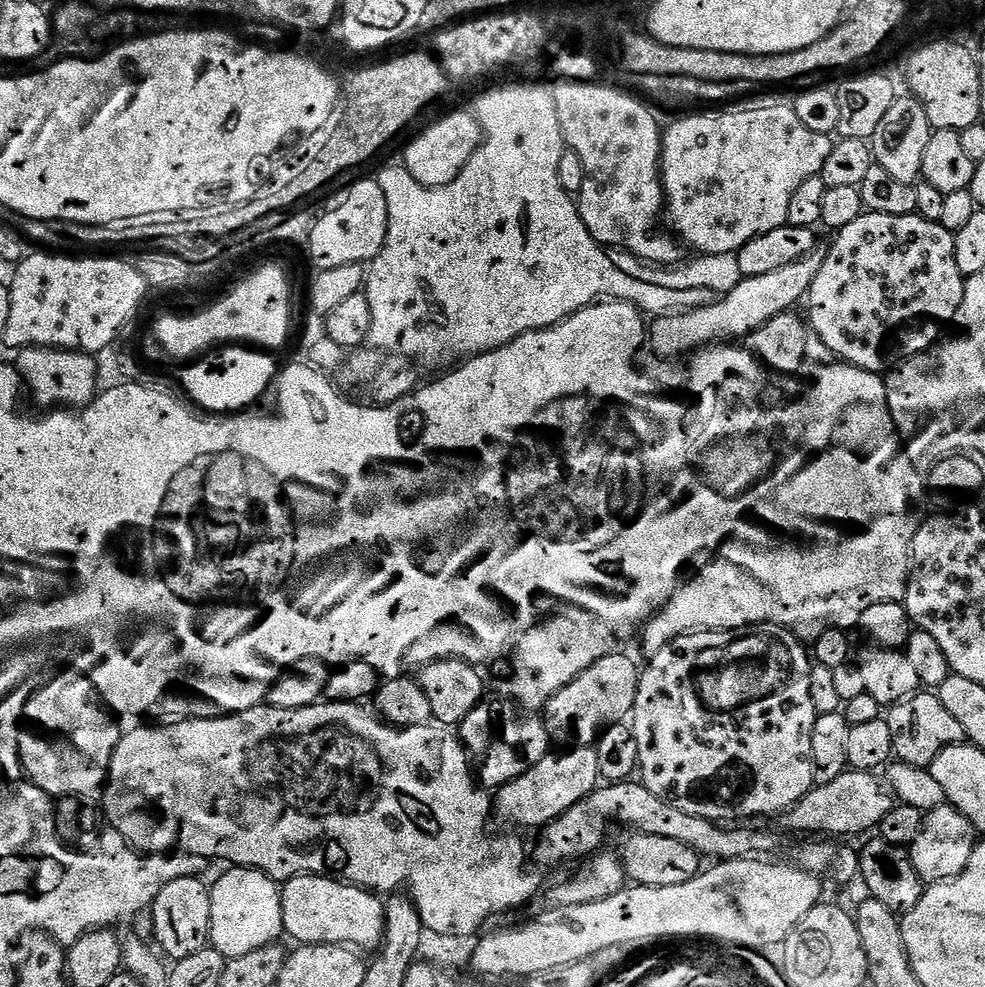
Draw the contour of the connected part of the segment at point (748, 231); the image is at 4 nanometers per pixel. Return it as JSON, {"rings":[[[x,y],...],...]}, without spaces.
{"rings":[[[772,104],[769,108],[748,108],[745,112],[716,112],[720,110],[700,110],[695,114],[684,114],[676,120],[672,125],[667,125],[664,137],[664,154],[662,157],[662,179],[664,182],[664,198],[666,201],[666,220],[670,225],[671,231],[685,245],[688,244],[697,253],[706,255],[726,254],[727,252],[739,252],[742,246],[746,246],[746,242],[750,242],[750,238],[758,238],[758,234],[766,234],[770,230],[780,228],[788,223],[788,215],[790,214],[790,198],[794,198],[794,193],[798,191],[798,186],[802,186],[802,182],[806,182],[806,178],[814,178],[820,175],[822,166],[826,162],[826,158],[830,158],[830,150],[834,143],[832,136],[826,134],[818,134],[814,130],[810,130],[810,126],[806,126],[802,122],[802,118],[798,118],[795,107],[784,104]]]}

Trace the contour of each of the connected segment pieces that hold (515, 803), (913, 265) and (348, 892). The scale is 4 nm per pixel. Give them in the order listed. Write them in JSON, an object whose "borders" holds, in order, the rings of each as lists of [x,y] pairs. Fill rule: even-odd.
{"borders":[[[[595,747],[569,748],[557,753],[557,756],[555,753],[542,758],[542,762],[526,770],[526,774],[498,789],[494,796],[494,812],[497,817],[501,816],[506,823],[517,824],[520,828],[540,830],[596,791],[601,778]]],[[[865,211],[835,236],[836,241],[827,245],[822,270],[818,270],[818,278],[814,278],[814,286],[810,286],[806,297],[806,319],[811,331],[823,347],[832,351],[833,357],[884,374],[901,360],[931,348],[945,335],[944,327],[955,321],[958,306],[962,306],[966,279],[954,258],[956,237],[947,226],[918,214],[899,216]]],[[[309,874],[296,876],[287,881],[282,888],[282,916],[284,931],[293,936],[297,945],[343,944],[357,950],[379,949],[384,943],[385,901],[375,892],[369,892],[358,884],[350,884],[328,874]]]]}

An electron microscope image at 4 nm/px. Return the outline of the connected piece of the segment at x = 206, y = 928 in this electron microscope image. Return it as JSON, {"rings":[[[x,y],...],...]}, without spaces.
{"rings":[[[198,876],[178,878],[166,885],[150,905],[152,928],[161,948],[159,951],[165,957],[172,956],[173,961],[190,958],[190,954],[198,954],[198,950],[209,947],[212,938],[212,889],[204,882]]]}

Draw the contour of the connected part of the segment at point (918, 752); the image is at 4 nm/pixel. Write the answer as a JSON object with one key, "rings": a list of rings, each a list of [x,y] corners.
{"rings":[[[921,690],[915,696],[907,696],[887,709],[886,719],[890,735],[894,738],[892,747],[895,759],[901,764],[915,768],[931,769],[934,758],[946,746],[965,743],[966,737],[954,714],[942,706],[939,695],[932,690]]]}

